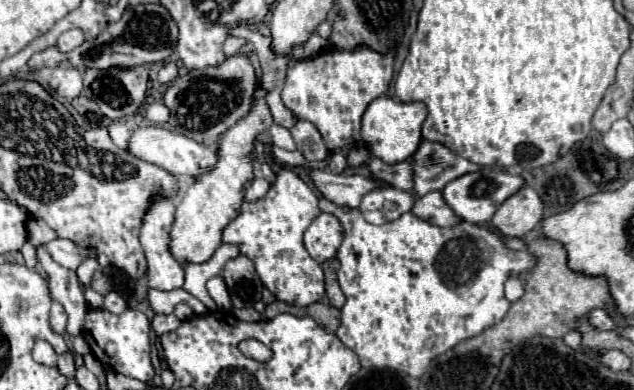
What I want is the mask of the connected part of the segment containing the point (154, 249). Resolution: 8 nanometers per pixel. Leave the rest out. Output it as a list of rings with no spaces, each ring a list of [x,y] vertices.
[[[157,194],[153,196],[141,224],[141,246],[149,264],[149,272],[147,272],[149,288],[155,288],[155,290],[175,290],[175,288],[181,288],[185,280],[185,266],[173,260],[169,252],[169,228],[173,224],[173,214],[175,214],[173,200],[163,194]]]

